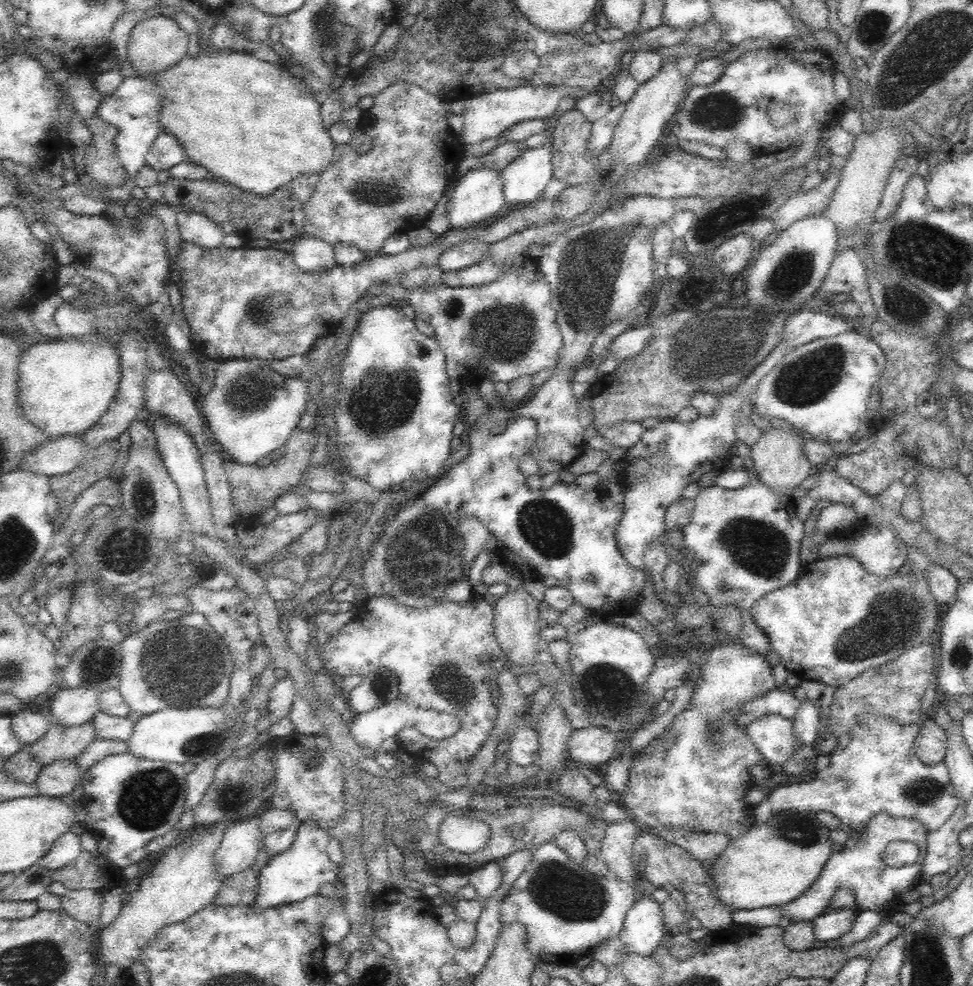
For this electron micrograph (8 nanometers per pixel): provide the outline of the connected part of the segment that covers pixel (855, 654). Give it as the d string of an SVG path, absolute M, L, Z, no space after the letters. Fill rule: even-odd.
M834 555L806 563L794 582L754 602L751 615L770 638L780 662L790 673L803 680L816 680L834 687L845 685L866 670L880 668L902 652L926 642L940 624L936 621L938 602L926 577L912 570L907 574L896 572L882 577L865 570L859 560L850 555Z

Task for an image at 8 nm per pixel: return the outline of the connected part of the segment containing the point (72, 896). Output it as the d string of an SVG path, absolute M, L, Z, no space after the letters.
M71 890L62 896L62 909L76 920L98 927L103 904L102 895L94 890Z

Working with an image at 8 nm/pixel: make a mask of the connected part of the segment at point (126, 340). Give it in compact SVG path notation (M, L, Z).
M130 332L119 335L113 340L119 353L119 365L121 366L121 379L115 392L114 399L105 414L100 420L89 428L81 439L87 448L98 448L104 442L116 440L120 434L126 432L130 422L141 418L146 414L146 397L144 396L145 370L148 368L146 363L145 349L147 342L142 338L141 332Z

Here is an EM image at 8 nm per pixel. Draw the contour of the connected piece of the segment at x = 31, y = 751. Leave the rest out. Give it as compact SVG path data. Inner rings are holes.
M91 722L72 728L50 725L36 742L22 746L22 752L28 753L40 767L46 767L59 761L75 762L94 740Z

